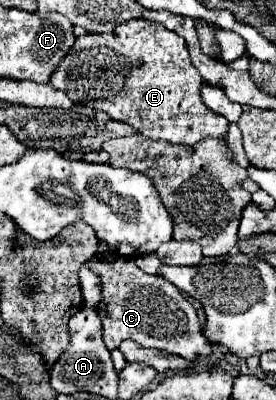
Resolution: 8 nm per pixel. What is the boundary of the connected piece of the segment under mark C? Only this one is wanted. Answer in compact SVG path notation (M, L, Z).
M119 257L115 267L107 267L99 259L91 263L91 269L103 279L103 301L99 303L97 313L103 321L103 339L109 351L117 349L121 341L133 339L143 347L161 349L189 361L211 355L211 341L201 333L197 311L173 283L157 275L147 275L131 257Z

